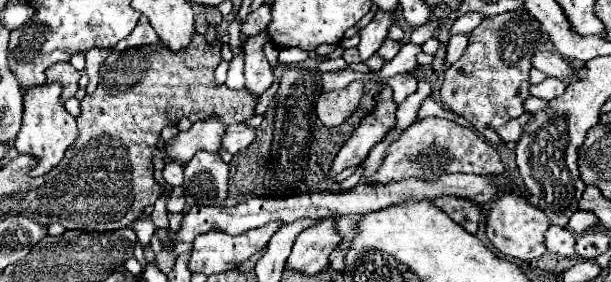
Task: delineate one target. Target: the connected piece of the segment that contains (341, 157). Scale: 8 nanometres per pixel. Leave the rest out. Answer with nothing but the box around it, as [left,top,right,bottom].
[326,85,396,179]

